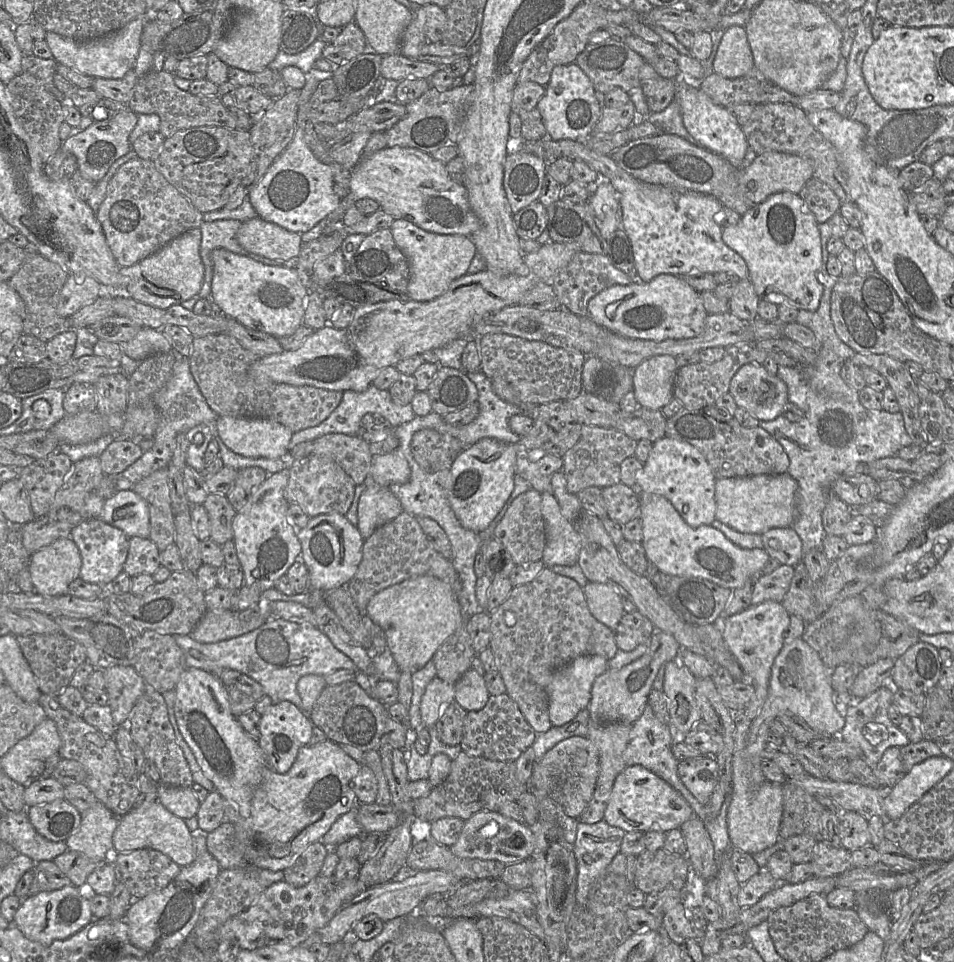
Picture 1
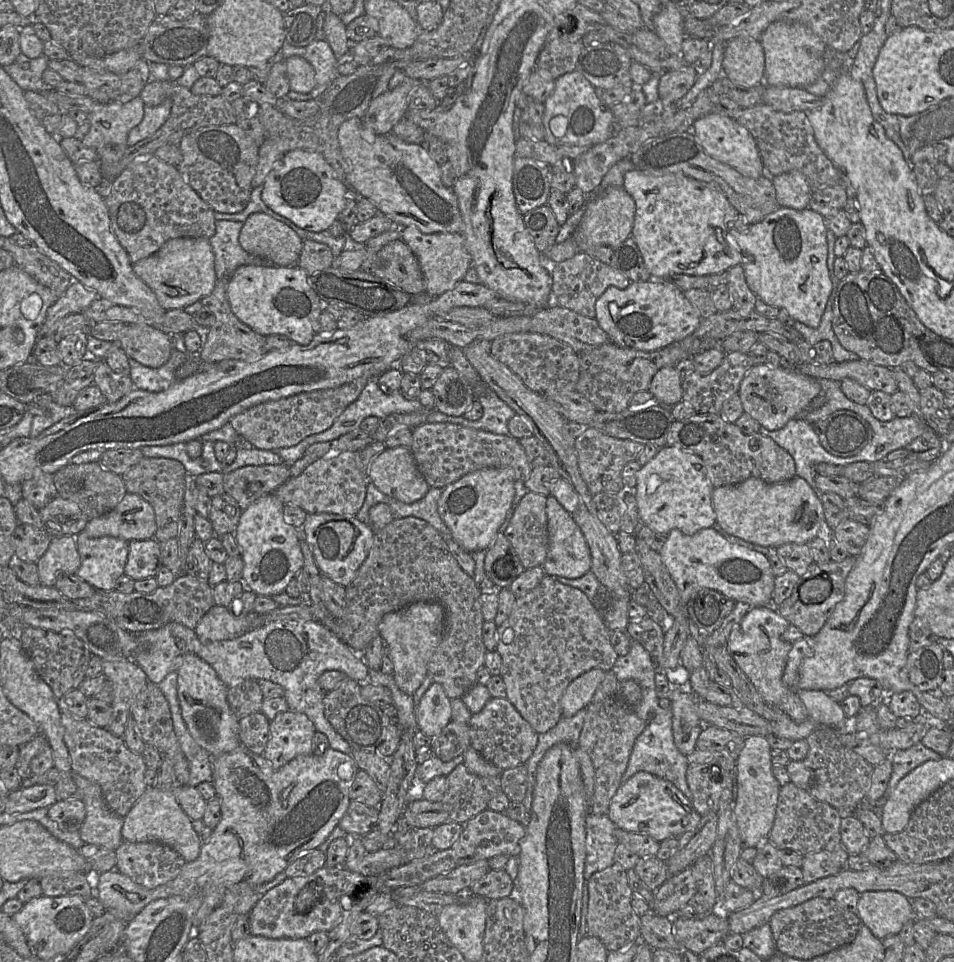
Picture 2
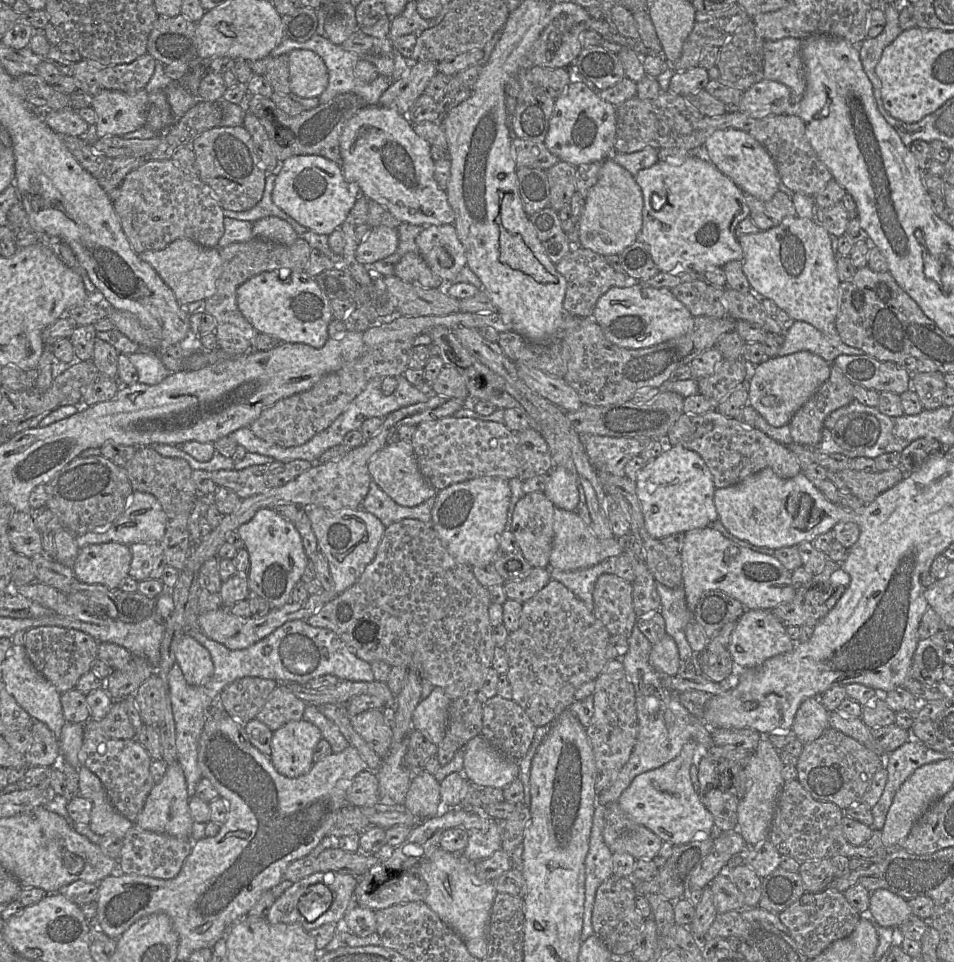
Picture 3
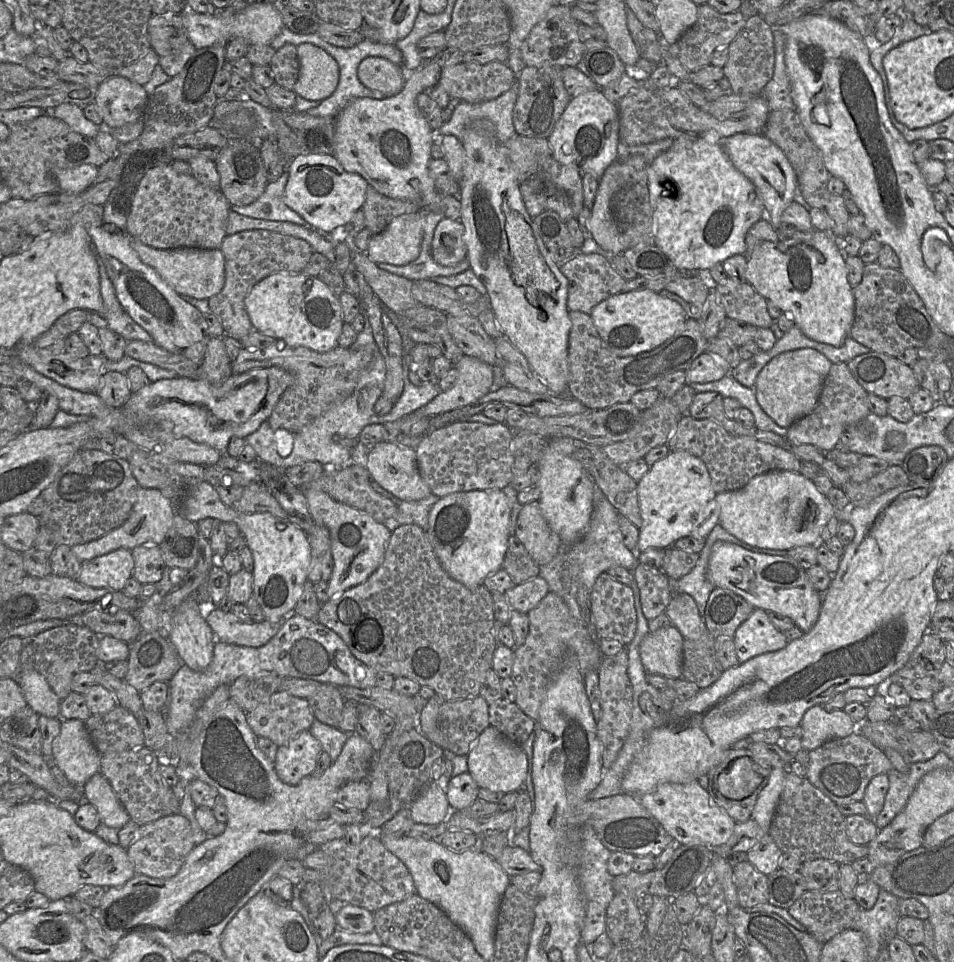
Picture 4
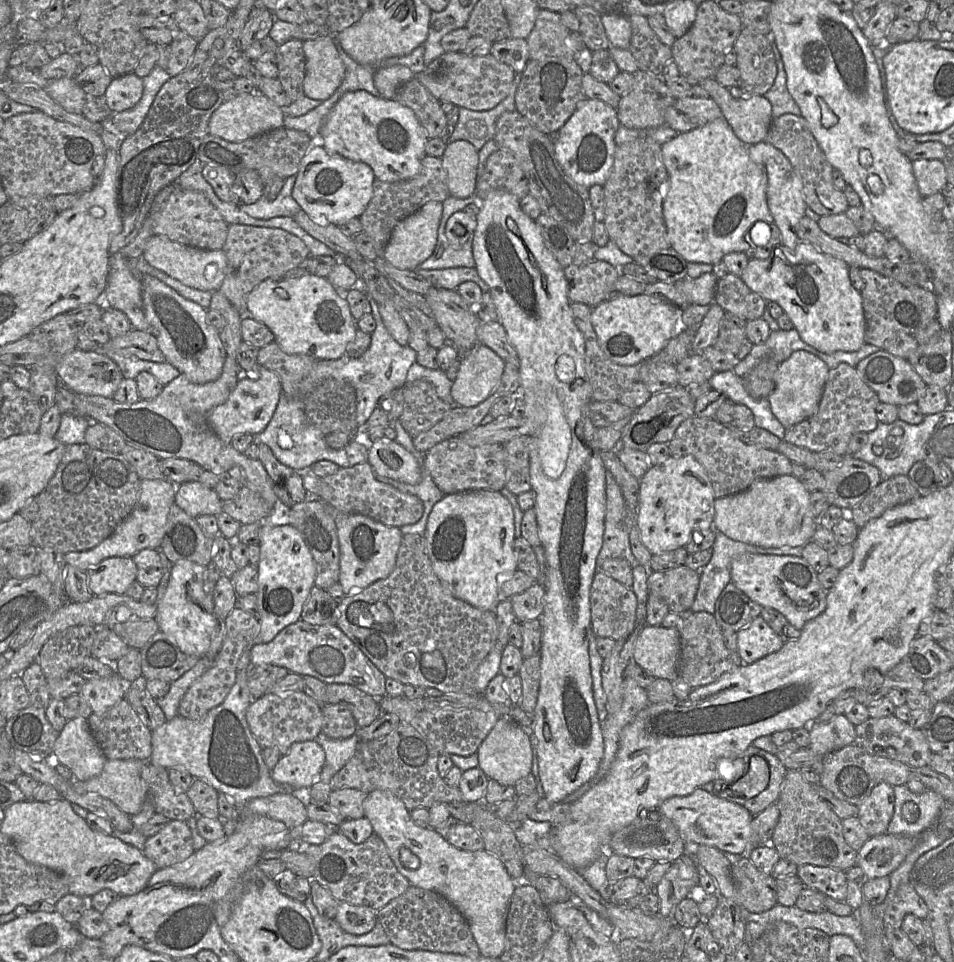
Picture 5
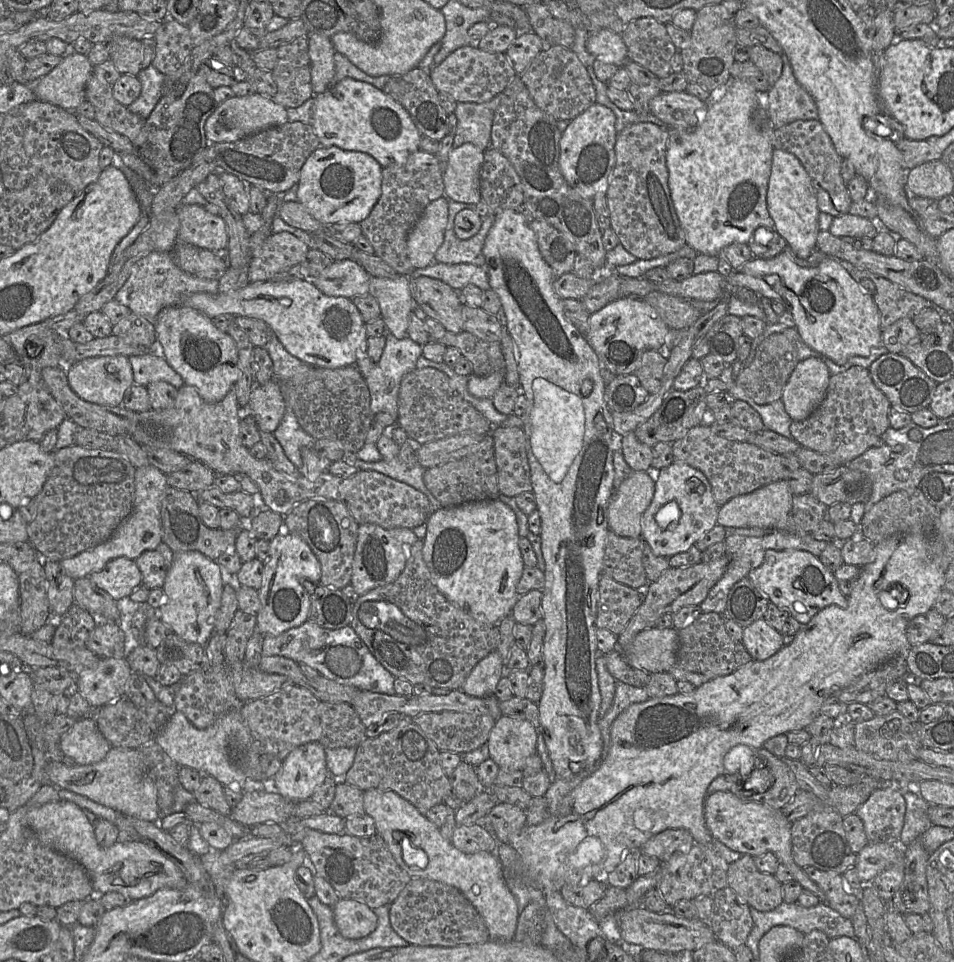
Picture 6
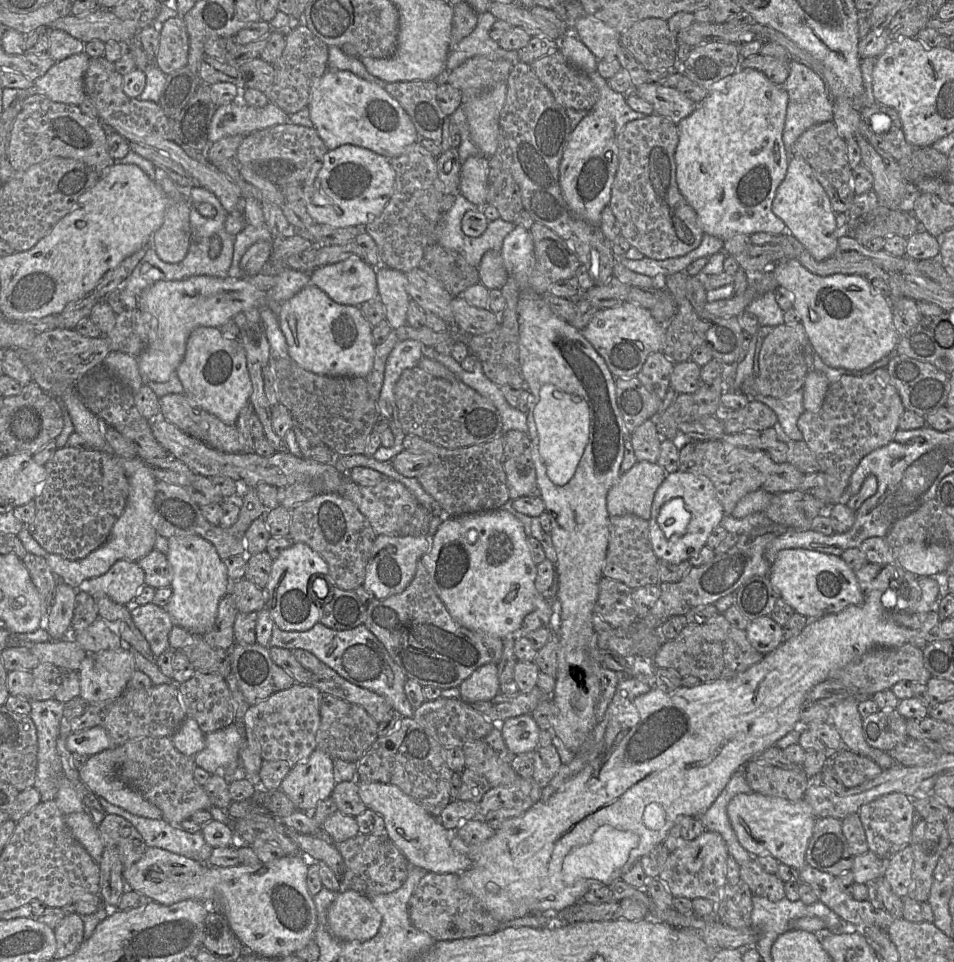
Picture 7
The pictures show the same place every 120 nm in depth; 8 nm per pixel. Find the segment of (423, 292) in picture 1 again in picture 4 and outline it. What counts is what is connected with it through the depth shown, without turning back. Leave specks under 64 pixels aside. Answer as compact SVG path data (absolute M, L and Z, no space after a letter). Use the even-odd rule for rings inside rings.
M443 218L438 223L432 240L432 256L438 264L455 265L467 258L464 231L460 221Z

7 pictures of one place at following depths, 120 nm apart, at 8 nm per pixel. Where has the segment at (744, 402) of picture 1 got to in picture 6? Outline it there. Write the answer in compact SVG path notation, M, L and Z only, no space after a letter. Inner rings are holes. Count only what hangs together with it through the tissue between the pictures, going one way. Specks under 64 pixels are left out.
M819 358L799 361L781 397L793 421L808 418L822 403L830 380L830 371Z

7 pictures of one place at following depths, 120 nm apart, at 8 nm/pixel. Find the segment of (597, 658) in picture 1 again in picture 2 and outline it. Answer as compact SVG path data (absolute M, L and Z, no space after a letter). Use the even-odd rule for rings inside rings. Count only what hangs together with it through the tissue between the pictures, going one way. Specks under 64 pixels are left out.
M594 668L575 678L561 697L562 716L571 717L586 708L604 677L603 670Z

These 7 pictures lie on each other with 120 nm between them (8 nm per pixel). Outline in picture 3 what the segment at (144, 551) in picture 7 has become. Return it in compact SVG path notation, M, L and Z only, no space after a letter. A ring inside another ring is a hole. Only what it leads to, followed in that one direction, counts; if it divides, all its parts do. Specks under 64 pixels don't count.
M133 491L130 502L123 514L112 522L107 529L97 532L88 532L75 537L79 549L91 545L115 542L125 545L134 543L157 543L159 544L166 532L166 514L161 503L150 493Z

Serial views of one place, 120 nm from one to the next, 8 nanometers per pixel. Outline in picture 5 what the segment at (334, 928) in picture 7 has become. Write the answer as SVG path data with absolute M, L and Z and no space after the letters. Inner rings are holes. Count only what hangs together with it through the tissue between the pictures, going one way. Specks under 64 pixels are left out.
M339 902L335 920L345 932L364 935L377 923L376 912L369 907Z

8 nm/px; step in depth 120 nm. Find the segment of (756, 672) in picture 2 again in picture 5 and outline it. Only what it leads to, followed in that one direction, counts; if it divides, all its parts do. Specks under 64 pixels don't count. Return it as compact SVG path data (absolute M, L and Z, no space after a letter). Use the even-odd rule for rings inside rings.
M760 615L736 633L736 651L744 663L753 663L778 651L784 644ZM836 714L828 722L814 721L809 735L808 748L815 754L824 756L854 743L855 725L844 714Z

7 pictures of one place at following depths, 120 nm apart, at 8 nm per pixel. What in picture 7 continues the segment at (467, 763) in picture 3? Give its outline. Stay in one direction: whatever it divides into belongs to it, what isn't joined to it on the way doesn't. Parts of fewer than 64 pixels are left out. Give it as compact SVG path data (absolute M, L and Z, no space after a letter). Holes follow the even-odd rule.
M529 714L512 717L496 725L500 726L506 747L516 756L519 754L531 753L539 746L540 728Z

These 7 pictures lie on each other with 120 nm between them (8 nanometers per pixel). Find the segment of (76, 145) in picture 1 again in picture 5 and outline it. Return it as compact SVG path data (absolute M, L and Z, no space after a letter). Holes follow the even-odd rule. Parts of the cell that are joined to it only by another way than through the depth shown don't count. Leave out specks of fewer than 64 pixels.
M134 73L112 78L104 98L112 112L122 112L134 107L143 94L143 80Z

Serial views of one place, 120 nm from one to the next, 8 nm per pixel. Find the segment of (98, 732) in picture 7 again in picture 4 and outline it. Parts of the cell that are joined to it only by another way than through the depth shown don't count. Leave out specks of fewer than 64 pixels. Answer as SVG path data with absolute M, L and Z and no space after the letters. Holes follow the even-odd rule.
M62 720L52 750L56 766L73 786L84 786L93 775L100 773L101 754L81 720Z

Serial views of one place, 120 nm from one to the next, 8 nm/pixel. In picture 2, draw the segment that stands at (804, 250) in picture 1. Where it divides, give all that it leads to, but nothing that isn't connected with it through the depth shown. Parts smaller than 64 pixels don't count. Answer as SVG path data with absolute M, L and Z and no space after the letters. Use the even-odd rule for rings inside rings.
M779 207L779 209L766 216L761 222L751 225L747 232L739 232L731 229L728 230L728 233L731 236L731 241L743 254L743 263L741 266L744 270L746 282L750 290L756 295L757 298L761 299L766 304L775 306L779 309L785 309L796 321L802 322L803 324L812 328L819 326L822 315L825 311L825 307L827 305L827 301L832 291L832 282L830 280L829 270L827 267L828 245L826 232L826 220L819 213L811 210L810 208L795 210L786 207Z

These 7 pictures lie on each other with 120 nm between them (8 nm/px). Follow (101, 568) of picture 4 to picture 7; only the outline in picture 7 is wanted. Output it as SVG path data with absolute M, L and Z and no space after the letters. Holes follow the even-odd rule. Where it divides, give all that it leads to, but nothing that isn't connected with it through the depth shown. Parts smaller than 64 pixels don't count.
M118 560L103 575L93 577L84 585L90 593L103 593L114 602L126 605L128 610L137 607L135 596L145 584L145 572L137 562L129 560Z

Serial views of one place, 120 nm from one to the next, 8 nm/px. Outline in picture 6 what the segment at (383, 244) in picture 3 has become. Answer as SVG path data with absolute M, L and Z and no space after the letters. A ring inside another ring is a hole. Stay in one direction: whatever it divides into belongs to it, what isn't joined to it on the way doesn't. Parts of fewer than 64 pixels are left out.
M440 197L425 208L407 237L408 257L416 269L429 266L444 240L448 221L448 199Z

